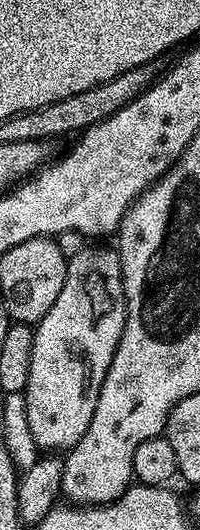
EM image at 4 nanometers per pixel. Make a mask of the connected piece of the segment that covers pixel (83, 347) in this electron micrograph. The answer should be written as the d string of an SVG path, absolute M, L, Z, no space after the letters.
M88 244L76 256L72 256L66 263L66 275L64 276L64 288L60 288L60 296L56 296L56 304L48 308L48 312L34 326L34 343L32 344L32 365L28 367L28 384L24 391L26 395L26 407L28 408L28 424L32 428L32 436L36 440L39 451L42 452L66 452L75 446L88 432L88 424L92 424L92 412L96 412L96 400L100 396L100 388L104 384L104 376L112 364L112 356L120 344L120 336L124 332L124 320L126 319L126 297L124 296L124 284L122 283L122 261L118 259L117 249L102 244Z

